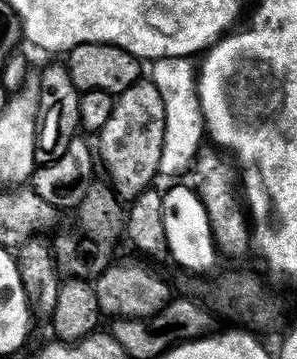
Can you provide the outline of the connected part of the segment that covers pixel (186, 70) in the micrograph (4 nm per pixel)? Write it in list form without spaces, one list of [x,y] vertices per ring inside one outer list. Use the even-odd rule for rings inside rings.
[[[188,57],[156,60],[150,69],[151,82],[161,91],[166,108],[165,148],[162,150],[159,173],[162,177],[183,173],[196,156],[206,133],[206,120],[199,92],[199,70]]]

